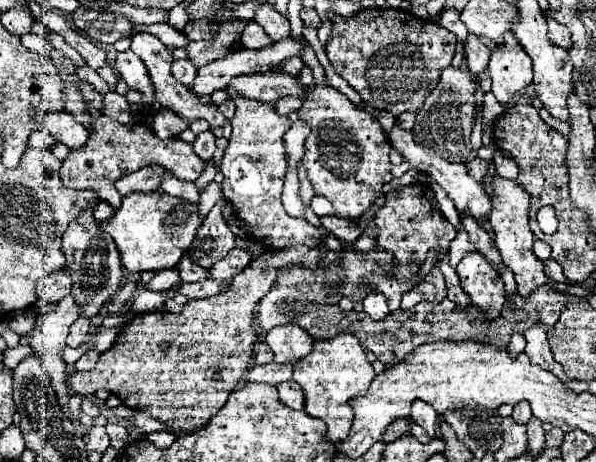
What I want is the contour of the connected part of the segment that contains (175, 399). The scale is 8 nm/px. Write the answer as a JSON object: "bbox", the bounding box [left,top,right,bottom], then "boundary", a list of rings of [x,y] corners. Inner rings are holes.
{"bbox":[67,245,327,431],"boundary":[[[327,245],[269,249],[263,257],[235,275],[229,289],[219,295],[189,299],[181,313],[155,311],[131,317],[117,335],[113,347],[99,355],[97,367],[71,373],[67,387],[77,395],[93,395],[97,389],[107,389],[117,395],[123,405],[135,411],[147,411],[171,429],[197,431],[225,405],[229,393],[249,371],[253,349],[259,339],[255,331],[255,307],[273,287],[279,271],[289,265],[319,269],[327,251]]]}

